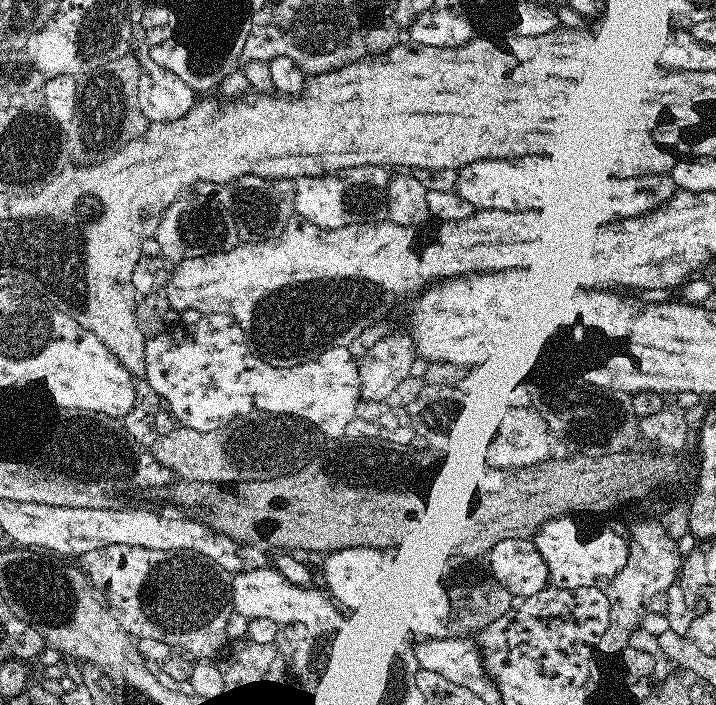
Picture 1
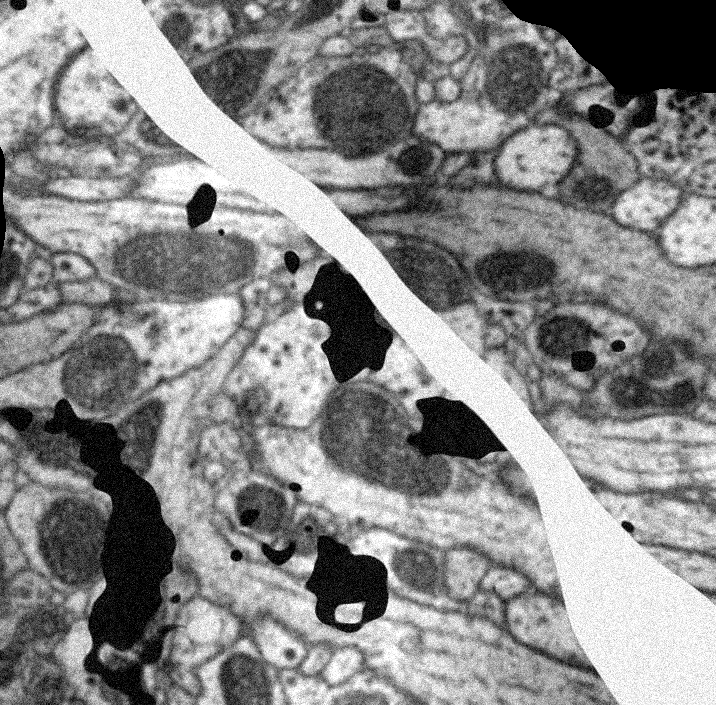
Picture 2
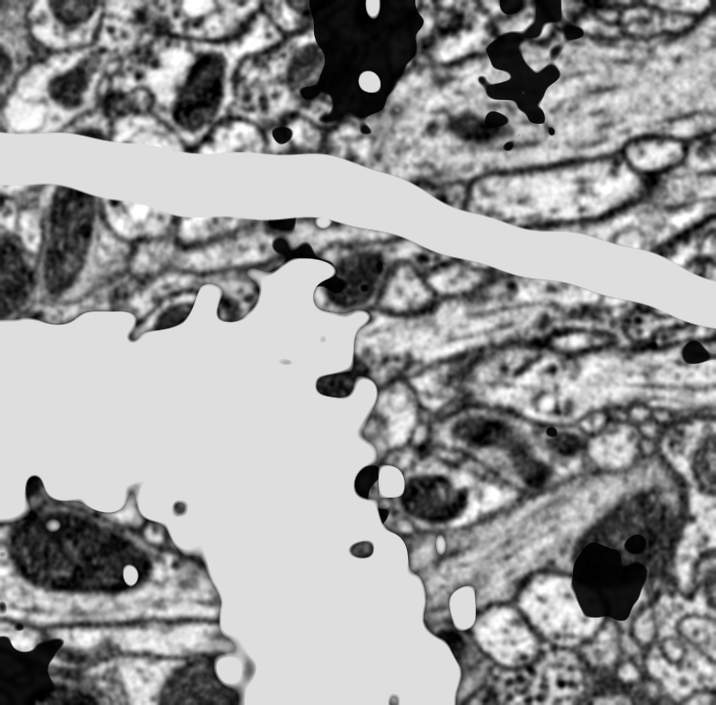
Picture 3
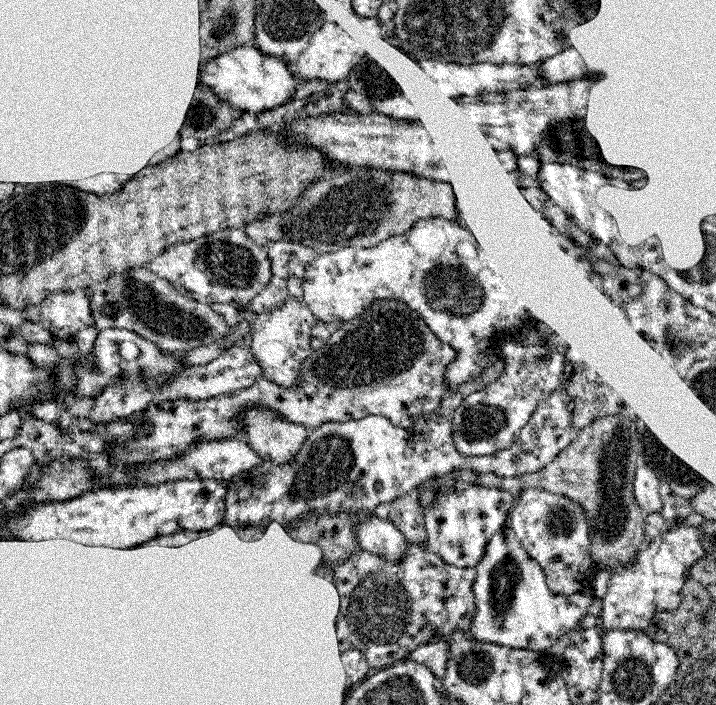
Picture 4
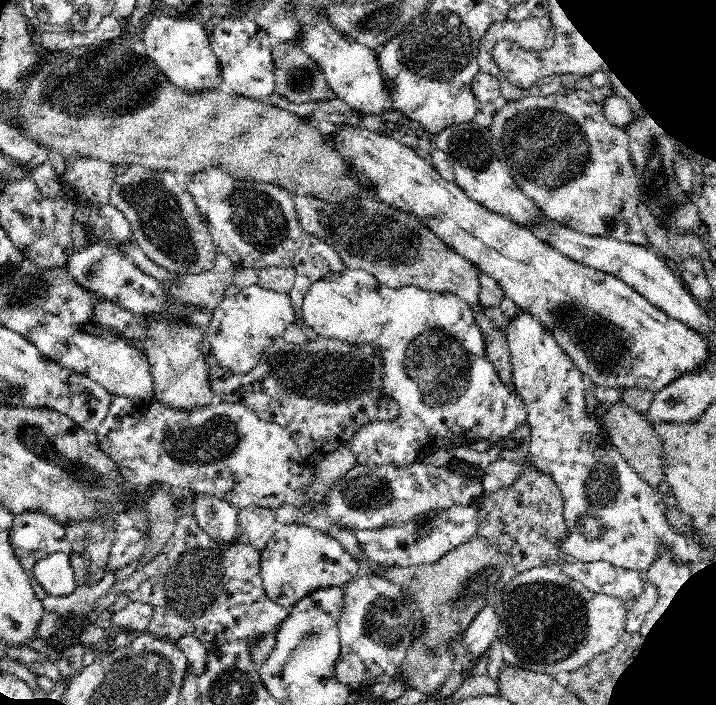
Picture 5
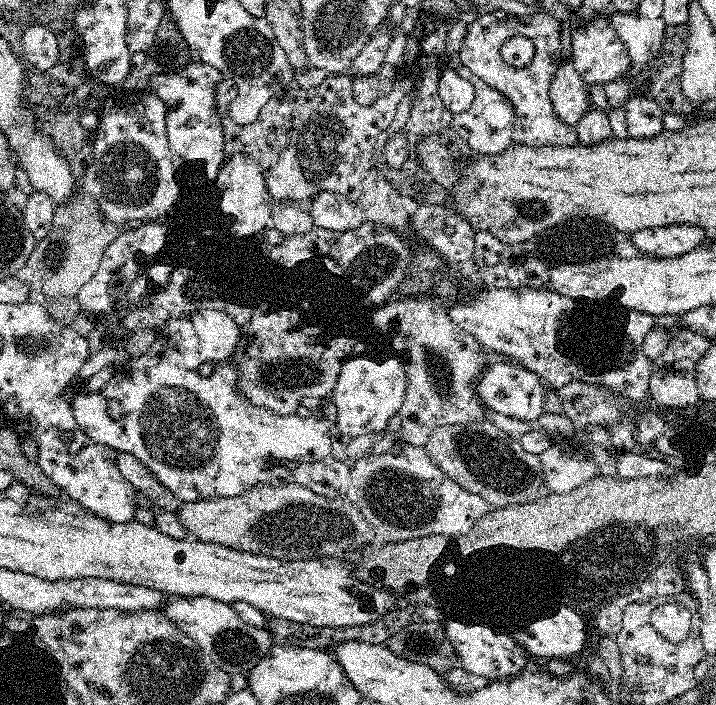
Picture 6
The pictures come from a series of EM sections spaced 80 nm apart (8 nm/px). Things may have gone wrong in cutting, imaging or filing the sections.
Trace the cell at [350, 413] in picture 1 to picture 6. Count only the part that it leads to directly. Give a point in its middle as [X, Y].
[202, 440]

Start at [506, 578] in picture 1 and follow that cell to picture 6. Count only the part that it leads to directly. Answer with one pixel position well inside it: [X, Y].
[486, 652]

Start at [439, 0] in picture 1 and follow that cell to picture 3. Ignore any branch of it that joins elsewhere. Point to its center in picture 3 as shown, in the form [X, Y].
[475, 36]

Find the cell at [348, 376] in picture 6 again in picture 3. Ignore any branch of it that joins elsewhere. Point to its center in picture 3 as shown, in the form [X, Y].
[391, 415]

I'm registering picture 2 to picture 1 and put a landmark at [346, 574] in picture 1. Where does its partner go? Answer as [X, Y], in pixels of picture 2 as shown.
[509, 161]

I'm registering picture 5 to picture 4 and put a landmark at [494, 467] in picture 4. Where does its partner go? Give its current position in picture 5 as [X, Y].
[359, 537]

